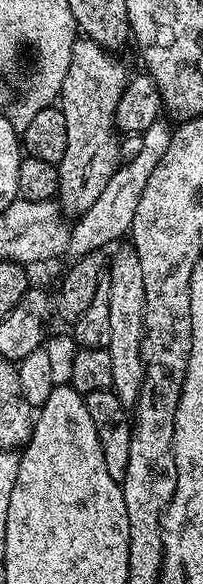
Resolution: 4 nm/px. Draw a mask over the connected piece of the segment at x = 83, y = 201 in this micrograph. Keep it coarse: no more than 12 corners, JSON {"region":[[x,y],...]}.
{"region":[[77,39],[60,88],[58,204],[81,217],[122,164],[130,70]]}

